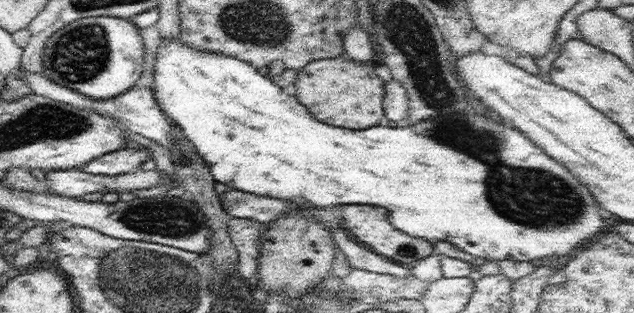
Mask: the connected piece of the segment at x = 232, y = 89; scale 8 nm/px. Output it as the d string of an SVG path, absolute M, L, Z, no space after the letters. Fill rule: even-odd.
M178 37L162 39L157 48L154 59L154 79L155 79L155 98L158 105L163 109L166 117L171 117L176 124L181 127L183 134L195 145L197 152L205 159L209 165L209 170L216 182L224 183L228 187L234 187L242 191L255 193L256 195L266 195L274 199L284 201L306 202L316 207L332 207L334 205L380 205L390 211L390 221L394 227L408 235L422 238L431 244L437 241L447 241L458 246L462 251L470 253L486 260L513 259L516 261L536 261L542 257L552 257L552 255L566 255L587 239L606 230L606 224L596 206L596 200L581 181L575 178L569 169L561 163L552 159L544 153L533 141L530 141L519 129L510 125L504 120L496 122L489 118L488 114L478 114L473 108L464 113L440 117L435 115L430 119L423 119L418 125L406 127L389 127L386 125L376 125L367 127L363 130L351 130L347 127L332 127L326 123L320 123L314 119L310 110L300 103L294 95L288 95L283 88L270 80L270 77L258 74L258 70L250 63L242 61L237 57L228 57L217 53L217 51L206 51L205 49L194 49L183 43Z

